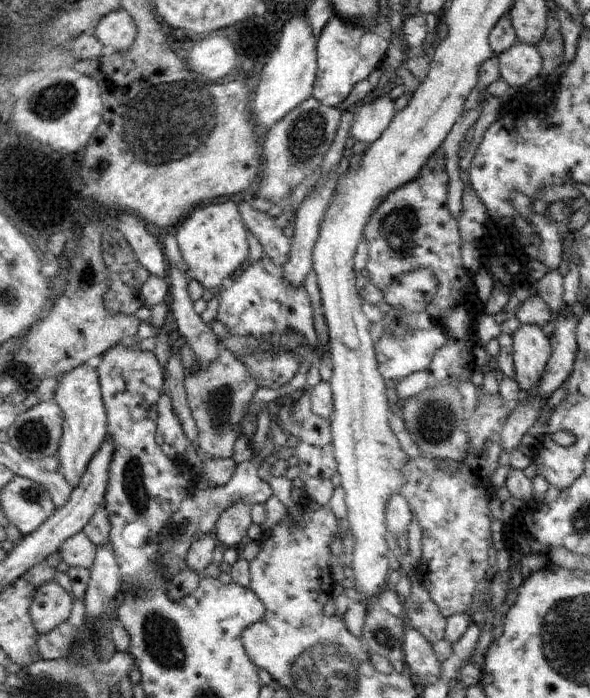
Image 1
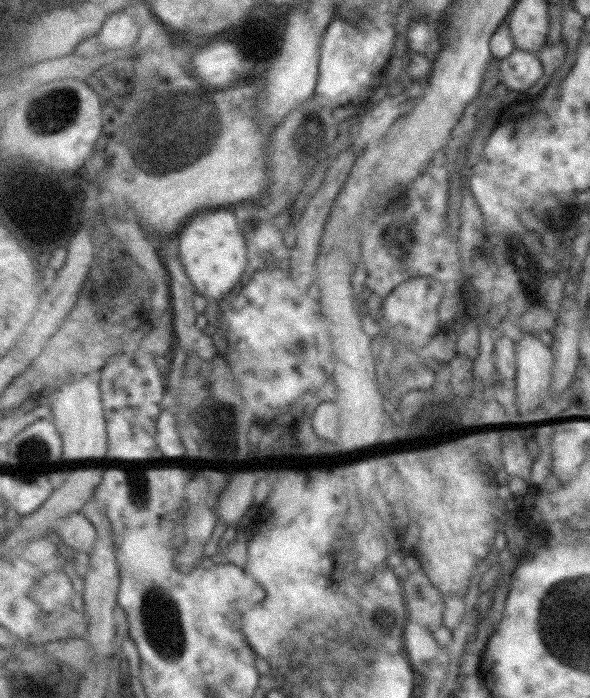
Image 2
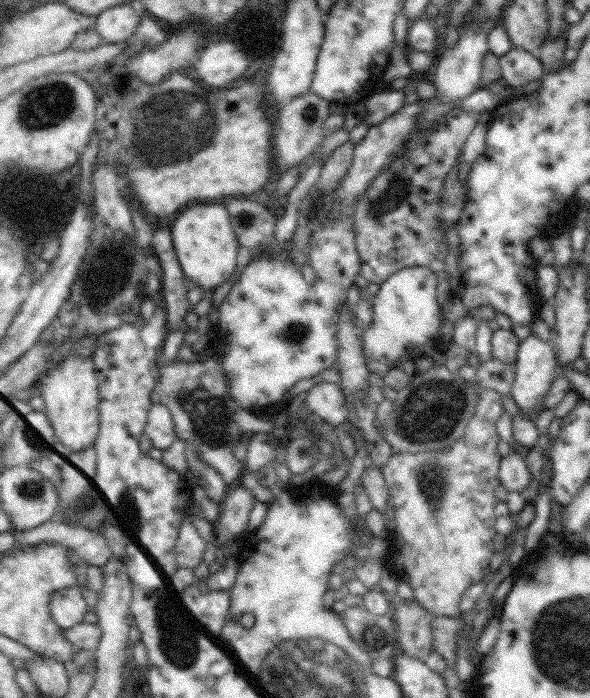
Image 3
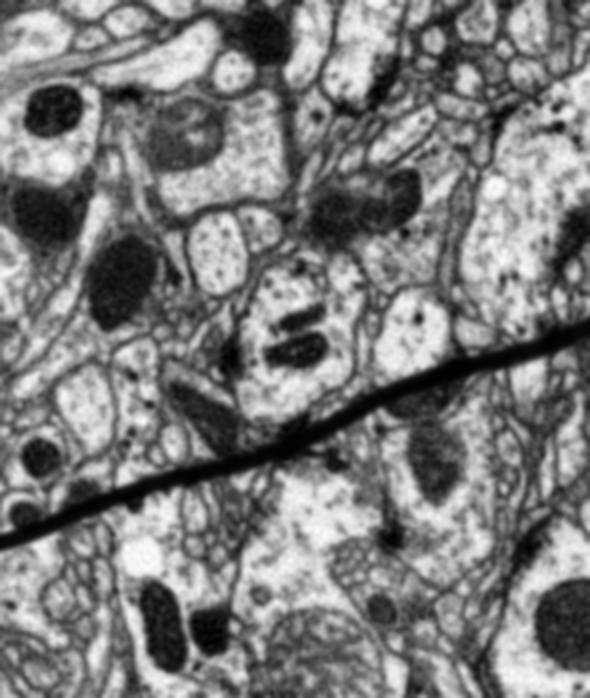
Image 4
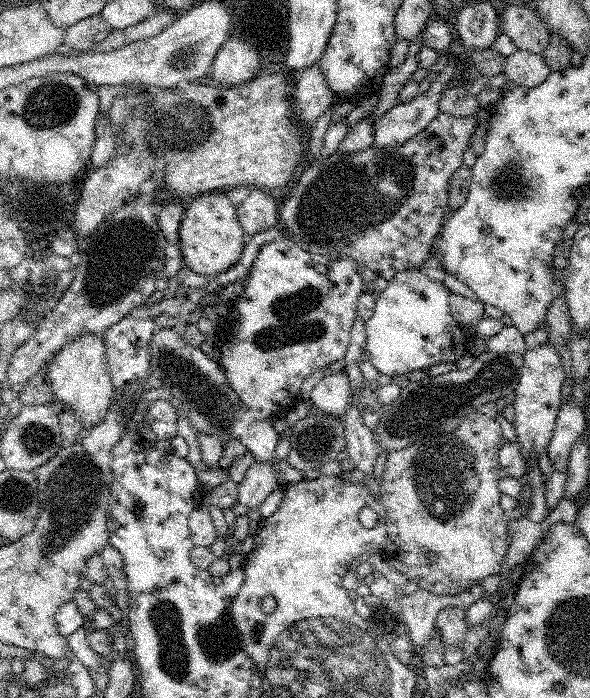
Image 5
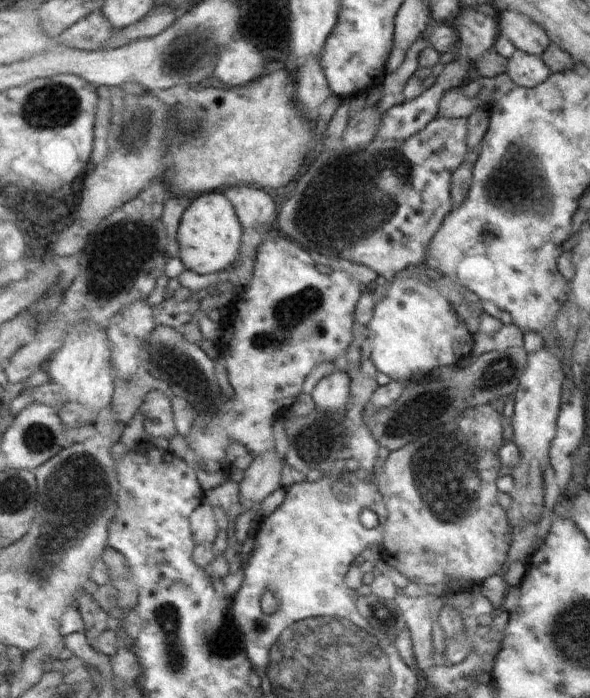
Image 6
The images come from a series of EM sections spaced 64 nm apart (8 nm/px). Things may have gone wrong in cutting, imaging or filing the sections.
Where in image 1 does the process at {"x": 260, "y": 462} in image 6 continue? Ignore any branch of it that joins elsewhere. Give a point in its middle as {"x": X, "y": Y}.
{"x": 234, "y": 522}

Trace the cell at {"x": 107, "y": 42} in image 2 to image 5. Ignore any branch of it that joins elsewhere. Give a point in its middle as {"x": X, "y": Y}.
{"x": 124, "y": 13}

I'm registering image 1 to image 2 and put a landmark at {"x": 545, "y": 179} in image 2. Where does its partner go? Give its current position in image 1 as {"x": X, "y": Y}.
{"x": 545, "y": 172}

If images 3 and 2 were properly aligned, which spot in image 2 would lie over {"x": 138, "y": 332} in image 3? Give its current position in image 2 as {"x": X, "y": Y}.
{"x": 147, "y": 340}

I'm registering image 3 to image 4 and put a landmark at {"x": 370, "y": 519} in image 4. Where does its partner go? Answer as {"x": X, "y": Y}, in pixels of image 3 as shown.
{"x": 369, "y": 541}

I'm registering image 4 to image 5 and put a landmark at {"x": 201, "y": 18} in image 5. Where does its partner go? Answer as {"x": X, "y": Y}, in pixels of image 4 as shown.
{"x": 203, "y": 25}

